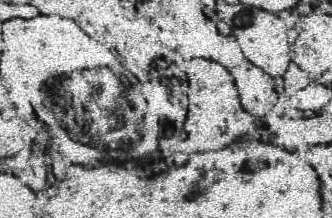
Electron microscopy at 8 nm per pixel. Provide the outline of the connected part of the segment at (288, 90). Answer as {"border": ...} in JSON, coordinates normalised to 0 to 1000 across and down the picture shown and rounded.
{"border":[[[889,289],[870,298],[864,335],[852,344],[852,372],[858,372],[858,408],[852,408],[852,427],[858,427],[864,445],[877,445],[883,427],[919,408],[919,399],[937,381],[937,362],[931,362],[931,353],[925,353]]]}

